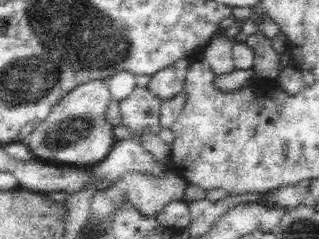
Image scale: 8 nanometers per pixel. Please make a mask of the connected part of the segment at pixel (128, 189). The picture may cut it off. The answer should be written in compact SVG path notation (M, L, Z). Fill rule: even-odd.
M175 171L167 172L167 174L161 178L151 176L145 172L125 172L123 178L114 181L113 184L125 191L126 199L132 202L132 205L135 206L141 214L145 216L156 216L169 202L185 200L184 194L188 182Z

